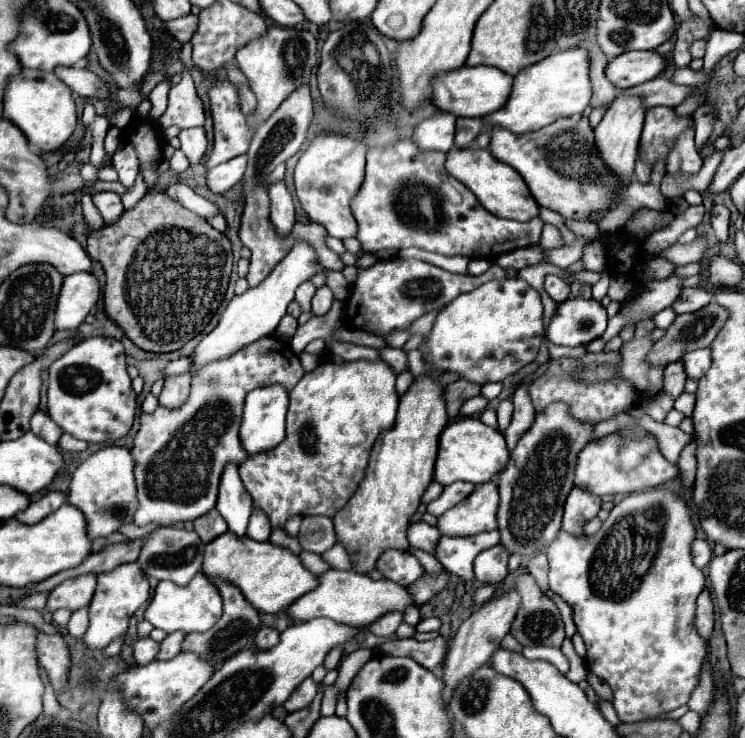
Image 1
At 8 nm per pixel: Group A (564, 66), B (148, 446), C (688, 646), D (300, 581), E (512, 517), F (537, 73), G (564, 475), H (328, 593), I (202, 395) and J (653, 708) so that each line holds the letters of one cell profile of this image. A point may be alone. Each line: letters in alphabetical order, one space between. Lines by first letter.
A F
B I
C J
D
E G
H

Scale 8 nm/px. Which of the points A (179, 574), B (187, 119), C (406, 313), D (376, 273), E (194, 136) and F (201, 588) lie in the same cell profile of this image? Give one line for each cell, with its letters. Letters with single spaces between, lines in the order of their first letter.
A
B
C D
E
F

